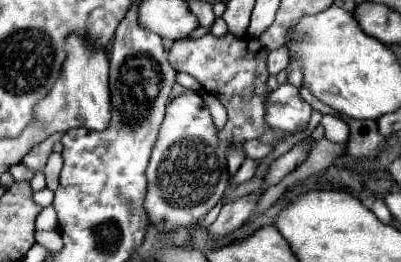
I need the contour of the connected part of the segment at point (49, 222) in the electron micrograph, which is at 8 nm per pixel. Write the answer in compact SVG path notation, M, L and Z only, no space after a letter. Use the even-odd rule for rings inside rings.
M52 205L44 207L36 219L36 227L42 231L56 231L58 227L58 219L56 219L56 211Z

